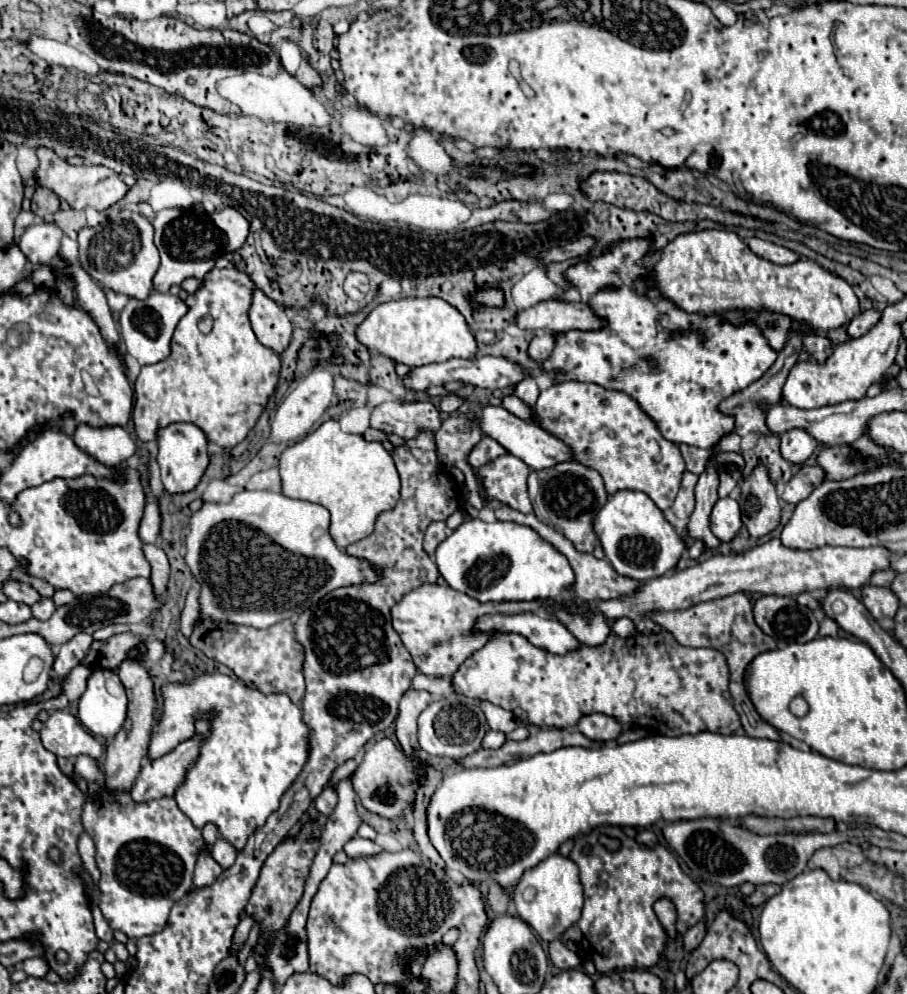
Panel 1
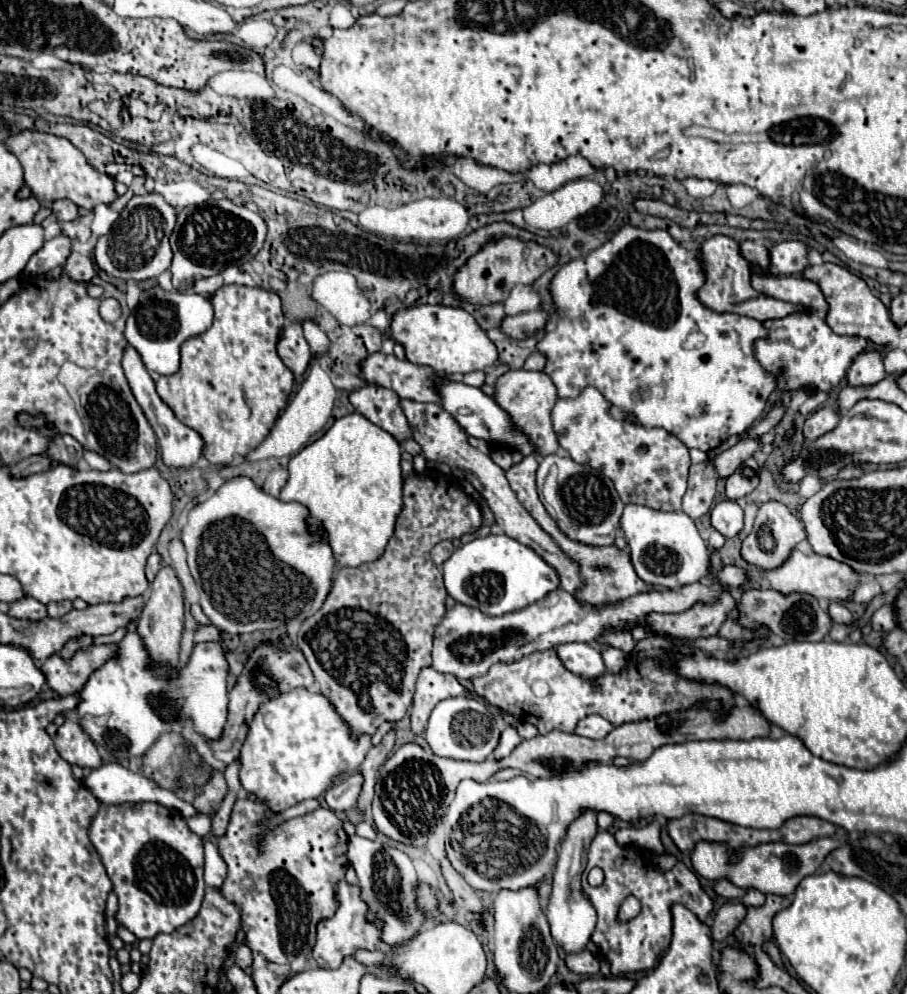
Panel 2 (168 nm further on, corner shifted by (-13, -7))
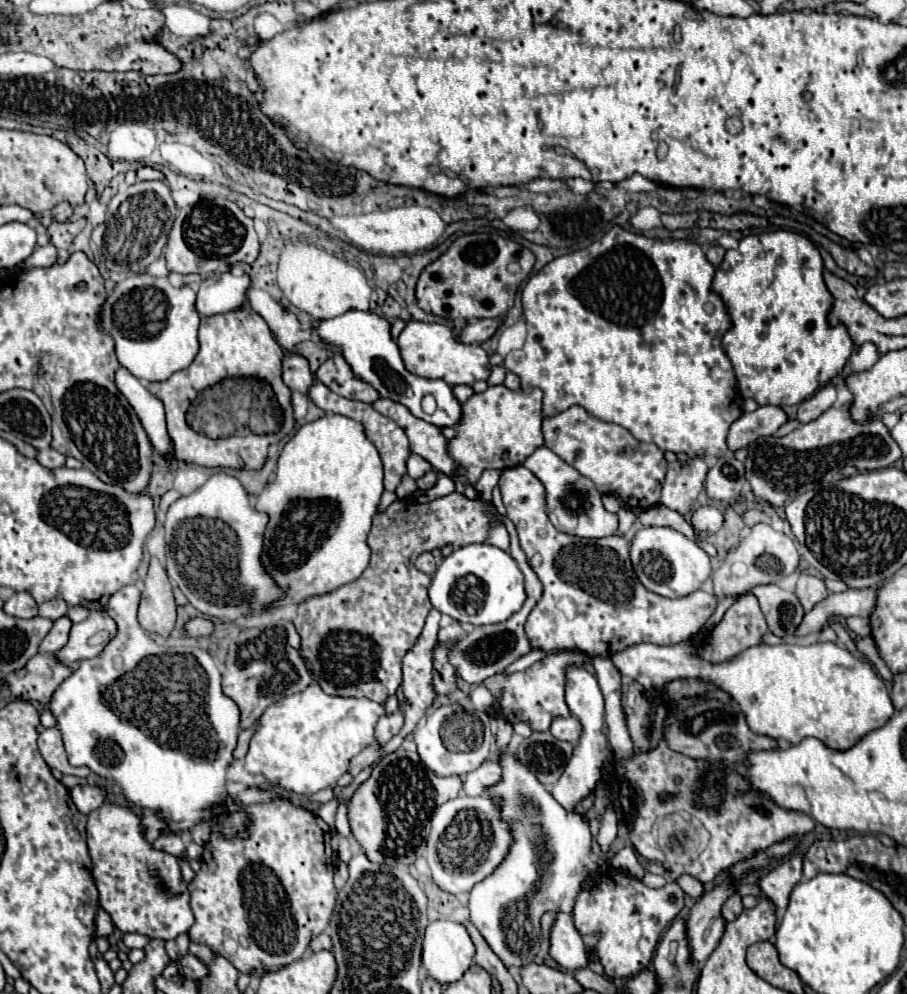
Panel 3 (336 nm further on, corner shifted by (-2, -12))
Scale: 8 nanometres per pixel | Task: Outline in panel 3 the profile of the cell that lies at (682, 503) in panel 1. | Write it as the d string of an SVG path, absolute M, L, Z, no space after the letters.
M700 457L670 463L666 473L666 483L662 485L660 503L682 515L692 511L700 491L704 489L706 471L708 465Z

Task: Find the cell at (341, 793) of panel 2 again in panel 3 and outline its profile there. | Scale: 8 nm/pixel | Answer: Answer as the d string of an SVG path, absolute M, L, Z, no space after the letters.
M376 743L368 745L362 753L358 753L358 755L350 761L350 769L348 769L348 773L350 773L352 777L356 777L362 769L366 769L366 767L378 757L378 753L380 753L380 745L376 745Z

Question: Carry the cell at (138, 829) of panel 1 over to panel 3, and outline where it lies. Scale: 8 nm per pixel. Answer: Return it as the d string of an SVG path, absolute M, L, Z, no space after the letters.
M104 803L100 809L88 815L88 853L92 857L92 875L100 893L100 907L106 909L114 921L114 925L122 933L140 933L148 939L176 939L194 923L194 915L190 909L190 891L186 881L182 881L182 871L178 857L154 849L152 843L144 837L142 817L134 813L130 807Z

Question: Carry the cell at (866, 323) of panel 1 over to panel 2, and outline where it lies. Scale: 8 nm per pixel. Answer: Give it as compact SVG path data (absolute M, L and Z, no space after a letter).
M785 240L769 246L769 266L765 272L751 272L751 286L771 298L805 306L801 312L789 314L777 320L765 320L763 326L767 330L765 338L755 340L753 350L755 358L763 366L765 372L775 374L777 390L805 390L805 392L829 392L833 390L847 374L847 368L853 364L855 356L865 350L867 340L859 336L839 336L835 334L827 322L829 304L817 282L803 278L803 270L809 266L807 258L809 246L801 240Z

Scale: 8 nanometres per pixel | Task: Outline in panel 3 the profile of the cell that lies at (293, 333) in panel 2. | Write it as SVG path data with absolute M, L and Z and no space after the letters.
M290 353L284 357L282 363L282 375L284 375L284 383L292 389L292 391L308 391L310 385L314 383L314 375L310 371L308 359L298 355L298 353Z

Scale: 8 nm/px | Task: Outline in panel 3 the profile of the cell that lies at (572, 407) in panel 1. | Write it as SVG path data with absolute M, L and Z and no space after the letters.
M570 407L558 415L544 417L542 433L544 445L592 479L602 495L618 495L620 503L630 511L646 511L660 503L668 461L654 443L638 443L624 427L596 419L584 407Z

